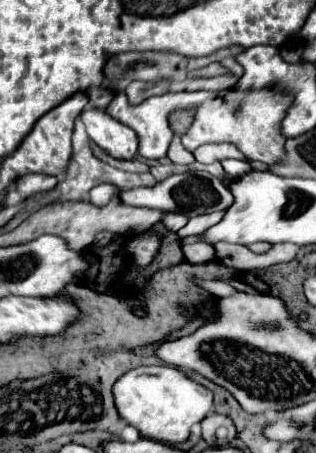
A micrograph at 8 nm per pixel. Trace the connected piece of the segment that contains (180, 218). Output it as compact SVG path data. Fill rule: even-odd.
M168 212L162 218L162 223L167 230L176 233L188 222L188 216L184 216L182 212Z

